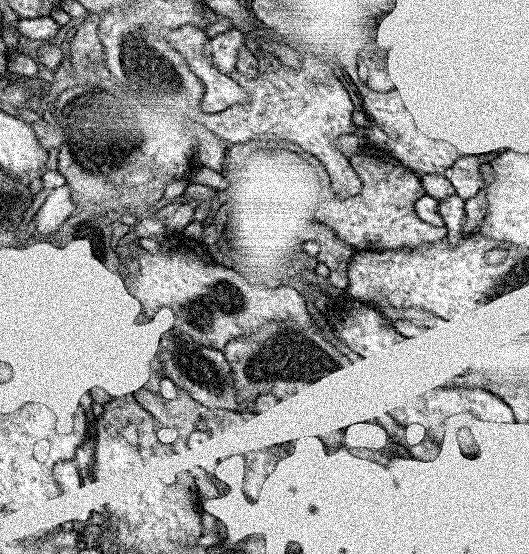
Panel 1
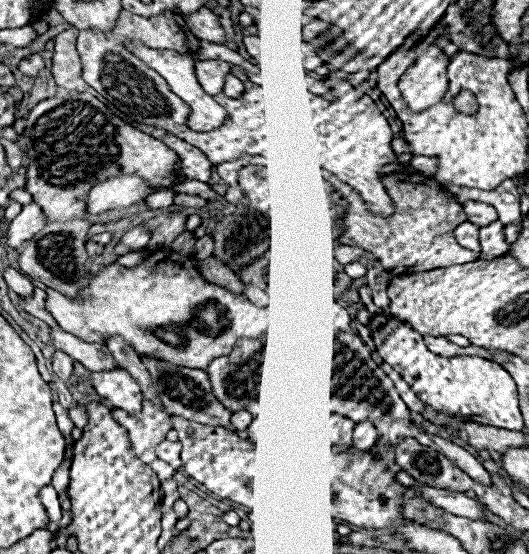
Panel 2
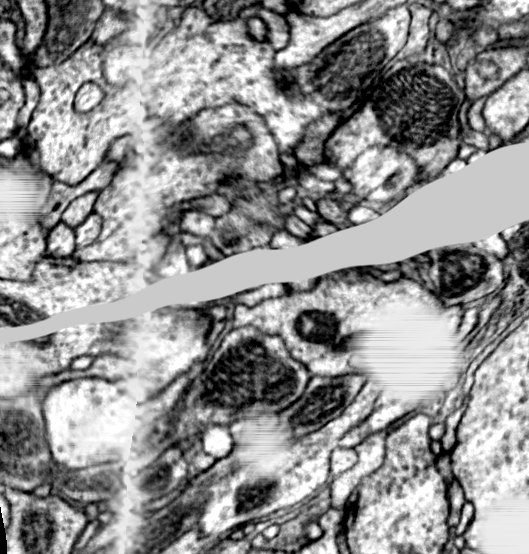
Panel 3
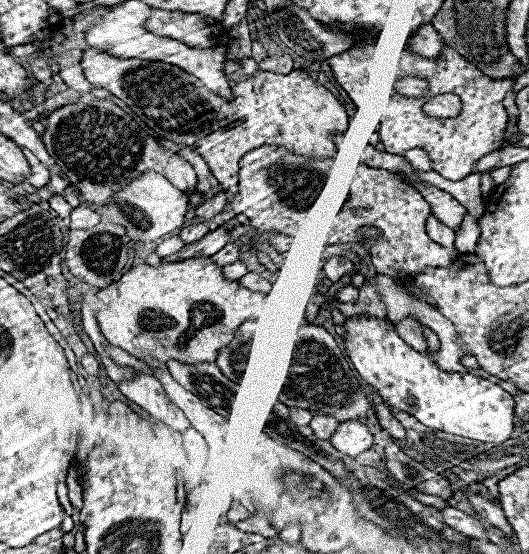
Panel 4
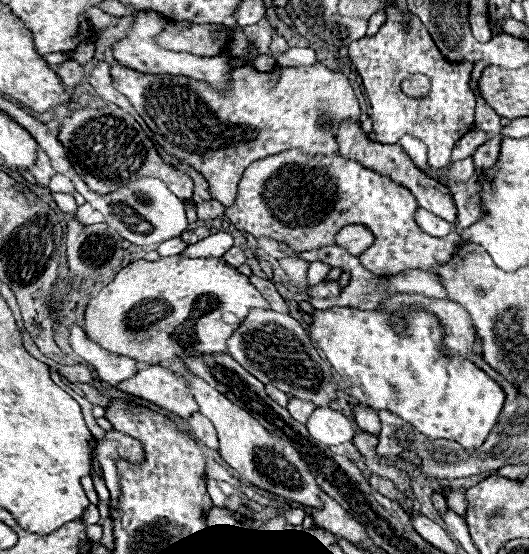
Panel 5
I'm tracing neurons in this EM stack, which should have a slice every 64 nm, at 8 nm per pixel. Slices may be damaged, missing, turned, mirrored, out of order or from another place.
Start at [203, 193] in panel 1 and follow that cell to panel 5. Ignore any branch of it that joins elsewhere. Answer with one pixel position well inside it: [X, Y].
[206, 211]

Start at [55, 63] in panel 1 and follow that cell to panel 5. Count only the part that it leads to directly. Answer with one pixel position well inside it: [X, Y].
[69, 72]

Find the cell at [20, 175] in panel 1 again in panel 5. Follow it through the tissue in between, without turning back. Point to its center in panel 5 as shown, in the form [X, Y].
[6, 144]

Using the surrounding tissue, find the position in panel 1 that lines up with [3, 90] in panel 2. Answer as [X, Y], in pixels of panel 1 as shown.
[26, 78]

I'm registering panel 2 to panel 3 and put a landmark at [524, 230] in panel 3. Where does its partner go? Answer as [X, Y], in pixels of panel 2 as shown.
[0, 203]

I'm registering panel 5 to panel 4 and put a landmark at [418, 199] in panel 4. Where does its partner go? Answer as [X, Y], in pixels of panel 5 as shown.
[407, 192]

